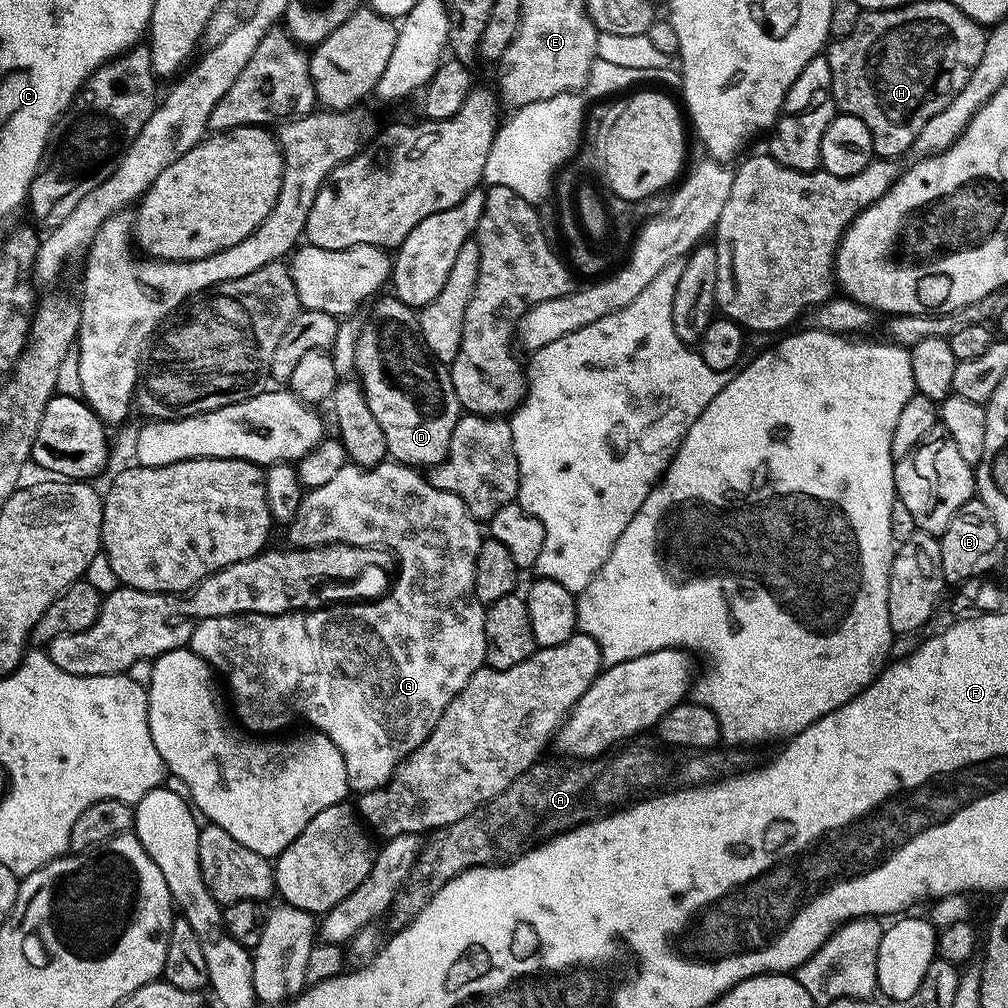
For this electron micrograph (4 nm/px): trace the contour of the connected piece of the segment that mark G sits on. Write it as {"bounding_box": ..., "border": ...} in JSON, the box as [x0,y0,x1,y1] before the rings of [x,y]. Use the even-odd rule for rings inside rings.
{"bounding_box":[190,462,485,794],"border":[[[385,462],[375,464],[372,468],[359,468],[357,464],[345,463],[344,468],[338,470],[338,474],[334,474],[334,478],[330,478],[330,482],[326,482],[326,486],[316,487],[305,493],[299,504],[298,514],[287,525],[286,532],[288,532],[289,538],[287,541],[291,547],[297,548],[346,544],[361,545],[363,548],[382,548],[395,555],[402,554],[402,572],[395,573],[397,576],[396,581],[392,584],[392,593],[384,595],[381,600],[376,600],[373,604],[340,604],[337,608],[321,607],[320,610],[324,614],[324,620],[320,620],[320,632],[324,632],[324,660],[316,660],[316,664],[308,664],[308,660],[304,660],[304,656],[308,656],[308,652],[312,652],[312,648],[316,648],[316,644],[320,644],[320,640],[308,640],[308,632],[312,632],[312,628],[316,628],[316,624],[312,624],[312,620],[300,620],[300,624],[292,624],[292,620],[280,620],[280,624],[284,624],[284,628],[276,628],[276,620],[272,620],[272,628],[268,628],[268,620],[238,620],[235,616],[206,618],[194,630],[190,641],[192,652],[212,665],[213,669],[222,677],[227,695],[230,697],[231,711],[234,713],[235,719],[249,733],[280,734],[285,731],[283,728],[287,724],[292,724],[295,720],[309,720],[312,723],[309,725],[315,731],[326,734],[326,738],[330,738],[330,742],[334,742],[334,746],[338,746],[338,750],[342,754],[342,762],[346,762],[348,786],[353,793],[363,794],[375,788],[382,788],[388,783],[388,779],[396,773],[397,768],[407,760],[408,755],[414,750],[418,750],[418,746],[422,746],[422,742],[426,742],[426,738],[434,730],[438,718],[442,718],[446,706],[450,706],[450,702],[460,693],[462,686],[466,686],[466,682],[470,682],[470,678],[478,669],[485,667],[485,605],[480,603],[474,590],[474,566],[482,539],[480,528],[481,525],[478,521],[466,510],[462,498],[438,490],[434,485],[429,484],[417,469],[409,465]],[[300,628],[304,628],[304,640],[288,640],[288,636],[296,636],[296,632],[300,632]]]}

